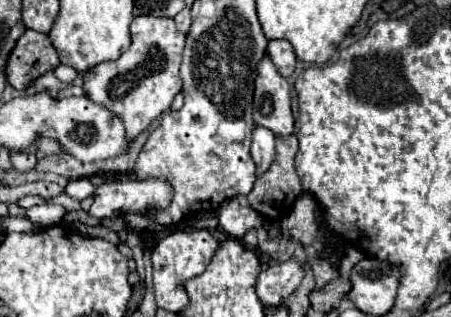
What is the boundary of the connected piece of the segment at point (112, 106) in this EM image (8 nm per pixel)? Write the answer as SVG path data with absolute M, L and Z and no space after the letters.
M138 16L132 22L130 48L118 60L102 62L84 76L86 96L122 118L128 140L132 140L132 136L138 136L150 126L152 120L164 114L174 102L174 96L182 90L180 62L184 40L186 36L176 28L174 20L158 16Z

